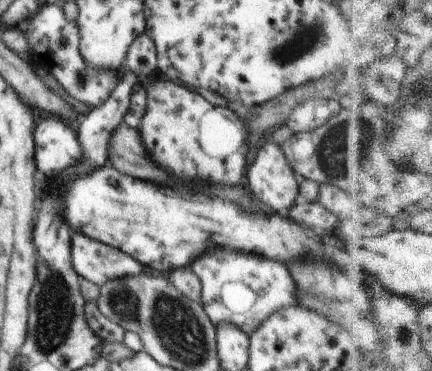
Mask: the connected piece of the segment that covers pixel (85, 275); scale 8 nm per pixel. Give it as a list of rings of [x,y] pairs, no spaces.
[[[74,232],[71,238],[72,264],[80,279],[89,280],[100,287],[105,282],[139,275],[146,270],[119,248],[82,236],[80,232]]]

